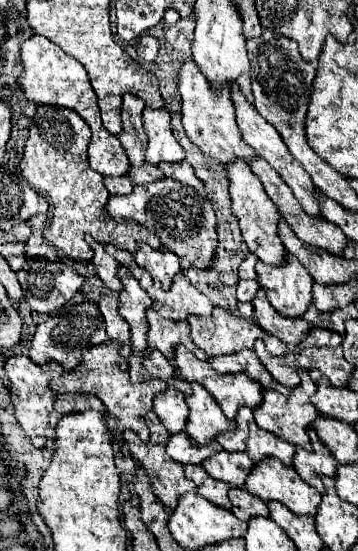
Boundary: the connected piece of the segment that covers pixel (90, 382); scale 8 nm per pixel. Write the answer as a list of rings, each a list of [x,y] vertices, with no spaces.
[[[103,342],[99,346],[91,346],[89,350],[85,350],[83,360],[79,362],[79,366],[75,366],[75,370],[63,372],[57,380],[51,380],[51,390],[57,394],[93,394],[97,396],[105,408],[109,410],[109,414],[119,418],[121,428],[131,428],[137,432],[137,436],[143,442],[149,442],[149,430],[145,426],[145,414],[153,408],[153,396],[157,392],[161,392],[165,388],[165,384],[161,380],[151,380],[151,384],[131,384],[129,382],[129,374],[127,374],[127,360],[121,358],[117,354],[119,350],[119,342]]]

